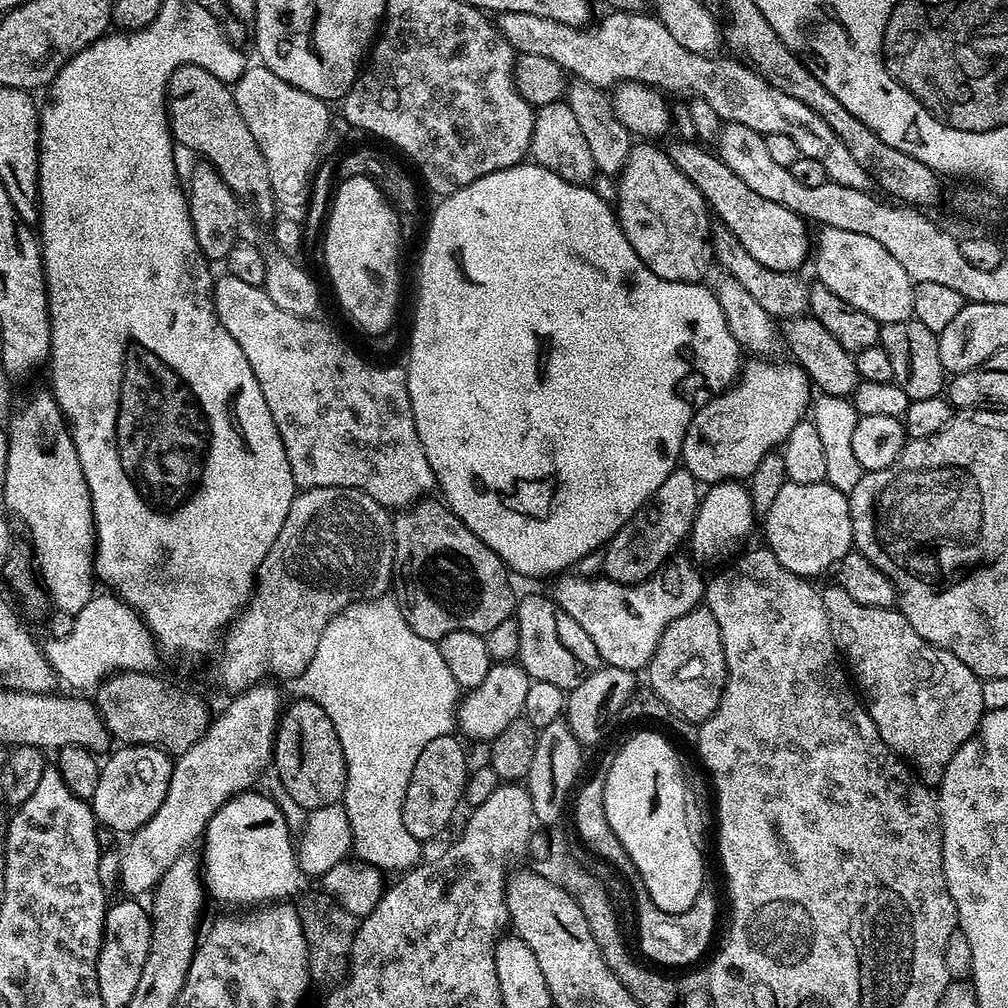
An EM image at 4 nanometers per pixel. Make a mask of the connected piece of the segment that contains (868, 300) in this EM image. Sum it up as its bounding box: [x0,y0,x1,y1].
[812,225,915,324]

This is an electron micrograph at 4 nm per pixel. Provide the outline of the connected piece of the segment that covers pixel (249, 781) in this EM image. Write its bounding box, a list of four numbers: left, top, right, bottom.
[118,682,282,898]

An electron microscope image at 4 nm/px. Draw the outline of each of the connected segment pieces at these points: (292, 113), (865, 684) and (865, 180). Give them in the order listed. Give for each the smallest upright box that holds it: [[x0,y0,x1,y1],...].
[[235,66,329,214],[820,582,986,785],[495,10,873,192]]

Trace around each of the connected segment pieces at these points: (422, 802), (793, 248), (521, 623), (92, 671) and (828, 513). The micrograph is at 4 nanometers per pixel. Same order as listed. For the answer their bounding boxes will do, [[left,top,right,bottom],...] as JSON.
[[402,734,470,842],[666,139,810,272],[514,595,602,690],[43,594,158,690],[762,480,853,578]]

